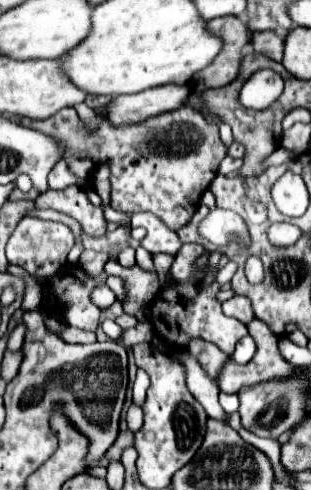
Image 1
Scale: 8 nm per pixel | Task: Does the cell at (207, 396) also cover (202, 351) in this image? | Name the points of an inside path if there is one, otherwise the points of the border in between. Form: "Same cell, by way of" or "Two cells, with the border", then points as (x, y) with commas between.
Two cells, with the border (188, 349), (188, 352), (201, 364), (202, 370), (205, 370), (207, 375), (217, 383)

